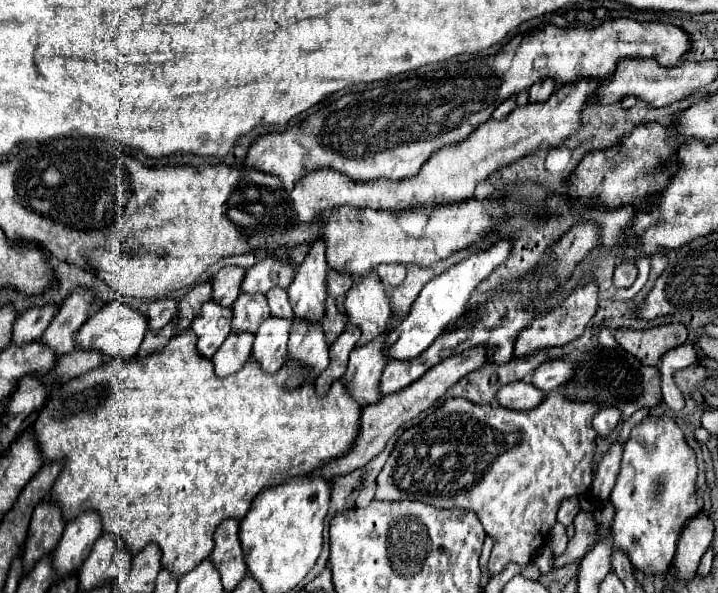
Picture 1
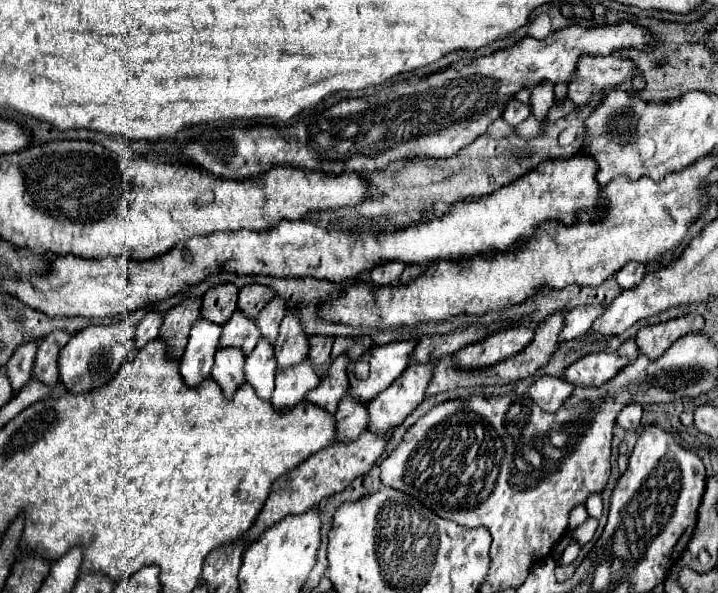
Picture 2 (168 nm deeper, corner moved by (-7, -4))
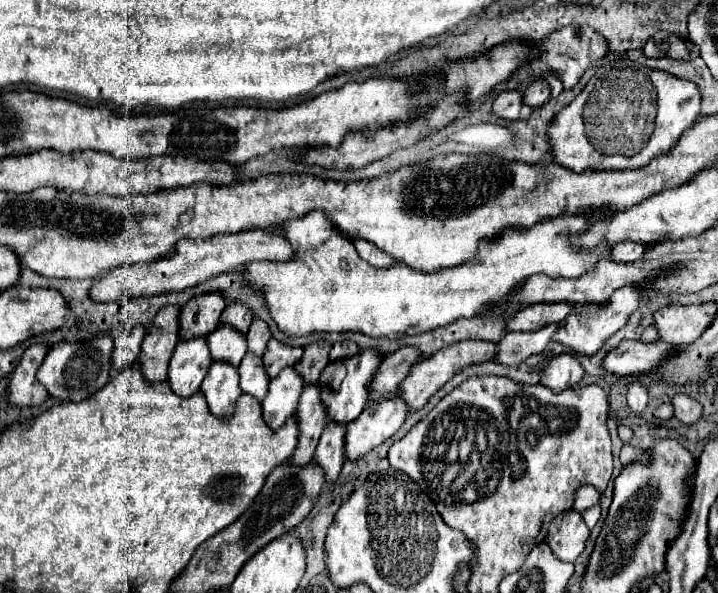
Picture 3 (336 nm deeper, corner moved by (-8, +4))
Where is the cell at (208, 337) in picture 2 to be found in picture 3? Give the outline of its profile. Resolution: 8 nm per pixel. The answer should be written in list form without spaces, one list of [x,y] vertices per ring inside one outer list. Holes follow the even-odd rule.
[[[187,339],[187,343],[177,343],[175,353],[169,363],[169,383],[171,389],[189,397],[199,391],[211,365],[211,355],[207,351],[207,339]]]

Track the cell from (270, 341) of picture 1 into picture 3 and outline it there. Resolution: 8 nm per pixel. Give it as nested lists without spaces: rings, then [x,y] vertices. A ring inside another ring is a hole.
[[[249,351],[239,365],[239,377],[241,377],[239,385],[241,385],[243,393],[249,393],[249,395],[257,397],[259,401],[267,395],[269,379],[267,379],[267,371],[263,371],[263,357],[251,355],[251,351]]]

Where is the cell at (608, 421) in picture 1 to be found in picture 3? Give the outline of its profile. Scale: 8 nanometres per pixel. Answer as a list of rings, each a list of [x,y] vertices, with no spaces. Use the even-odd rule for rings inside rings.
[[[631,383],[627,389],[627,405],[633,413],[643,413],[647,407],[647,387],[643,383]]]

